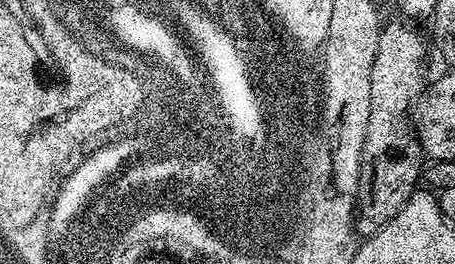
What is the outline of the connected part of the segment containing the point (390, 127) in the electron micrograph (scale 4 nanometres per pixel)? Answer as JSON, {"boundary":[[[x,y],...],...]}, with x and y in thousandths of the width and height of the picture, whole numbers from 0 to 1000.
{"boundary":[[[862,87],[855,102],[846,98],[822,163],[824,223],[813,277],[820,390],[811,443],[815,496],[809,508],[809,538],[789,564],[787,670],[791,655],[791,697],[785,701],[782,746],[778,742],[778,875],[791,898],[820,890],[822,879],[846,860],[890,765],[905,750],[916,720],[914,689],[923,678],[923,633],[914,621],[903,564],[897,561],[897,511],[888,500],[888,466],[879,447],[886,443],[888,417],[897,405],[897,345],[910,341],[932,299],[932,254],[923,242],[923,220],[932,208],[932,148],[910,106],[895,102],[895,95],[905,95],[888,87]]]}

